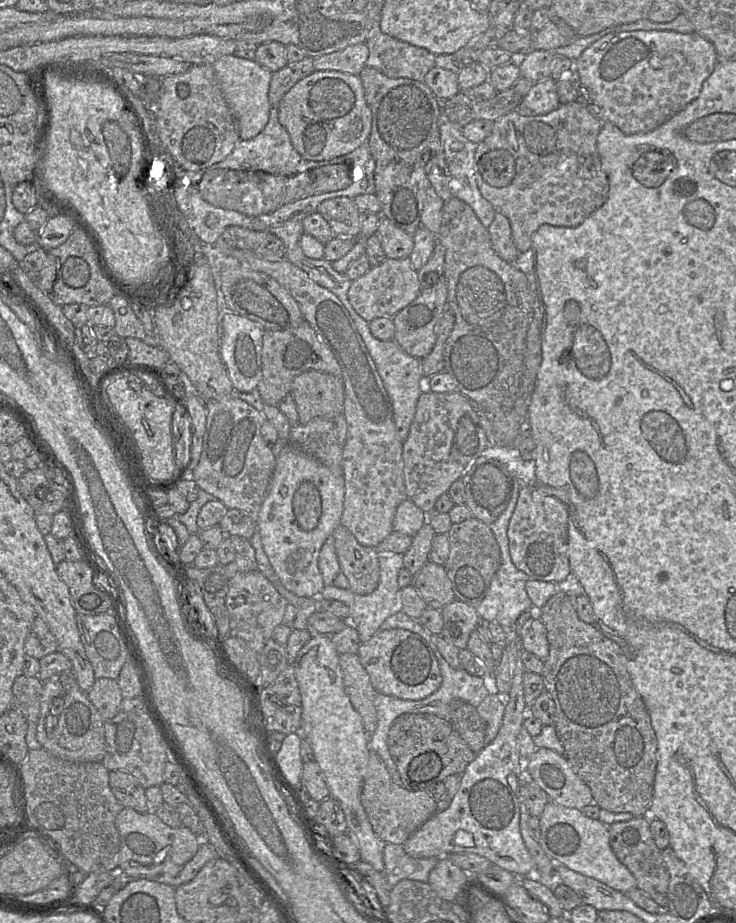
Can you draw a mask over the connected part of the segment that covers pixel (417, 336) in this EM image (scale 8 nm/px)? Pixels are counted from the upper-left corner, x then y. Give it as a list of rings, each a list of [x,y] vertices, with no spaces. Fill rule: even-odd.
[[[443,275],[429,288],[422,289],[417,298],[399,311],[393,318],[395,332],[393,340],[409,355],[423,359],[436,342],[436,325],[447,307],[447,282]]]

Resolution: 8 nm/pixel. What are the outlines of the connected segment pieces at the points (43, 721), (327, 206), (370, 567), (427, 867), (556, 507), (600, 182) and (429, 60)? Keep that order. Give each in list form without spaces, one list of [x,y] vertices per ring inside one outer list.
[[[72,670],[43,682],[36,739],[52,755],[70,762],[101,762],[106,754],[104,721],[87,692],[80,689]]]
[[[334,197],[322,201],[317,211],[326,219],[336,237],[361,235],[361,213],[349,197]]]
[[[341,524],[332,535],[340,570],[348,580],[349,589],[360,595],[372,593],[380,581],[379,554],[376,549],[360,544]]]
[[[386,843],[383,860],[384,876],[392,888],[404,879],[428,883],[429,874],[437,865],[439,858],[413,858],[405,852],[403,845]]]
[[[535,485],[521,488],[507,535],[513,564],[531,579],[560,583],[570,574],[568,510],[558,498],[543,494]]]
[[[578,99],[573,102],[560,104],[559,107],[544,115],[524,115],[518,110],[513,110],[494,121],[493,129],[489,136],[478,143],[474,157],[474,172],[481,195],[491,203],[496,212],[505,215],[510,221],[512,240],[519,252],[526,252],[532,247],[532,236],[544,224],[560,227],[576,227],[600,208],[607,199],[609,183],[601,166],[597,150],[597,136],[601,130],[602,122],[594,117],[585,105]]]
[[[380,20],[375,22],[365,44],[369,50],[366,66],[389,78],[424,81],[426,74],[435,67],[436,55],[384,34]]]

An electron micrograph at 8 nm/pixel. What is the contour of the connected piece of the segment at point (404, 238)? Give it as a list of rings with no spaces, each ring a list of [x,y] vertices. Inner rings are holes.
[[[384,216],[380,218],[377,234],[387,258],[401,259],[410,256],[414,247],[413,236]]]

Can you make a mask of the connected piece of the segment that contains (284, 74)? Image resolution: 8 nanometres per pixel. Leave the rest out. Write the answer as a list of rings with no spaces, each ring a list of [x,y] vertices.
[[[305,57],[296,63],[288,63],[271,76],[268,101],[270,107],[278,108],[285,94],[301,79],[314,72],[313,58]]]

